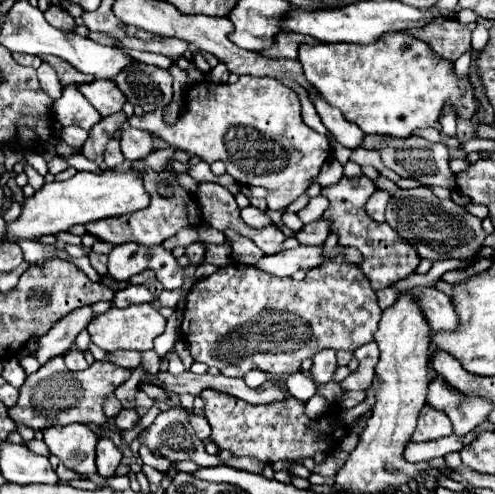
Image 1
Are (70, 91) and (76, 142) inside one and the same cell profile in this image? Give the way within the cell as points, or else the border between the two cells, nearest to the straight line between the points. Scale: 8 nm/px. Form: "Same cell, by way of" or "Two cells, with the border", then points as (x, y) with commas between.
Two cells, with the border (63, 127), (79, 126), (79, 128), (83, 128), (83, 130), (88, 131)

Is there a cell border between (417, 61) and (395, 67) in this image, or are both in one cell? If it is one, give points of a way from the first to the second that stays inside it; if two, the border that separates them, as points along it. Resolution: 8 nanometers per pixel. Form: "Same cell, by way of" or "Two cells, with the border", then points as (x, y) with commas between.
Same cell, by way of (406, 68)

